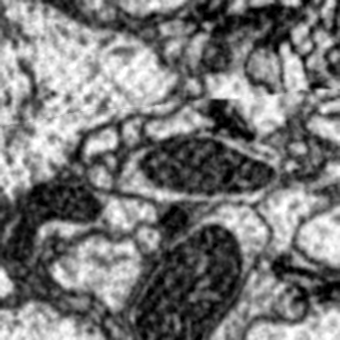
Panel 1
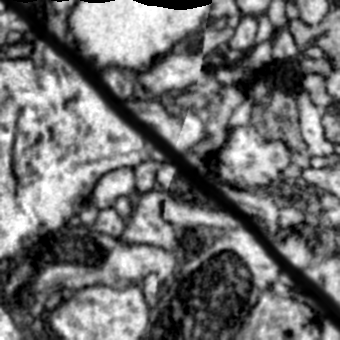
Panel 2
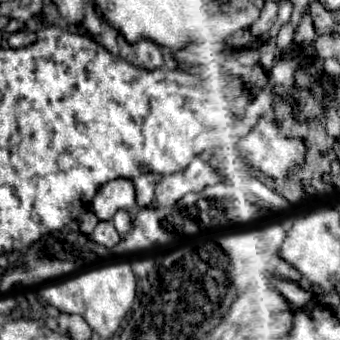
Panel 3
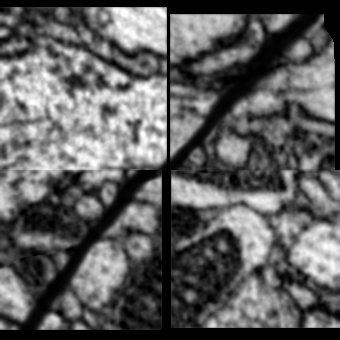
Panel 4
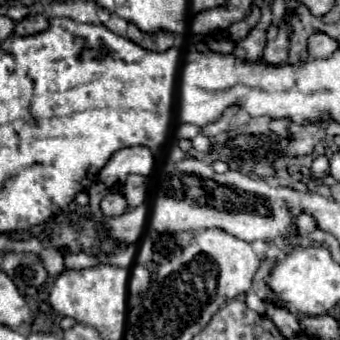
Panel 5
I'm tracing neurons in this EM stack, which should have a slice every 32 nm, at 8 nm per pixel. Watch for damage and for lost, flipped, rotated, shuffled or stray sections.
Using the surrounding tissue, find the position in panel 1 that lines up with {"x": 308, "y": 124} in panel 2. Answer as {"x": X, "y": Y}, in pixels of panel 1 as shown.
{"x": 290, "y": 71}

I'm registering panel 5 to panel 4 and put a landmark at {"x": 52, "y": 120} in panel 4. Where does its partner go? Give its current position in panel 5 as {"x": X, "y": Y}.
{"x": 62, "y": 93}

